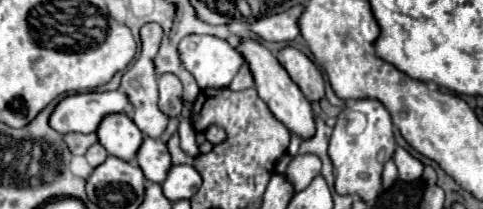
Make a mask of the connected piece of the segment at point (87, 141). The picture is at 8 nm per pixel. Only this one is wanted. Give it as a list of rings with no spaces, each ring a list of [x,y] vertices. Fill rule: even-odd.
[[[68,133],[68,135],[64,135],[64,141],[68,143],[68,147],[70,147],[70,151],[74,155],[84,155],[88,151],[88,147],[92,147],[94,143],[98,143],[98,135],[96,133],[90,133],[90,135]]]

